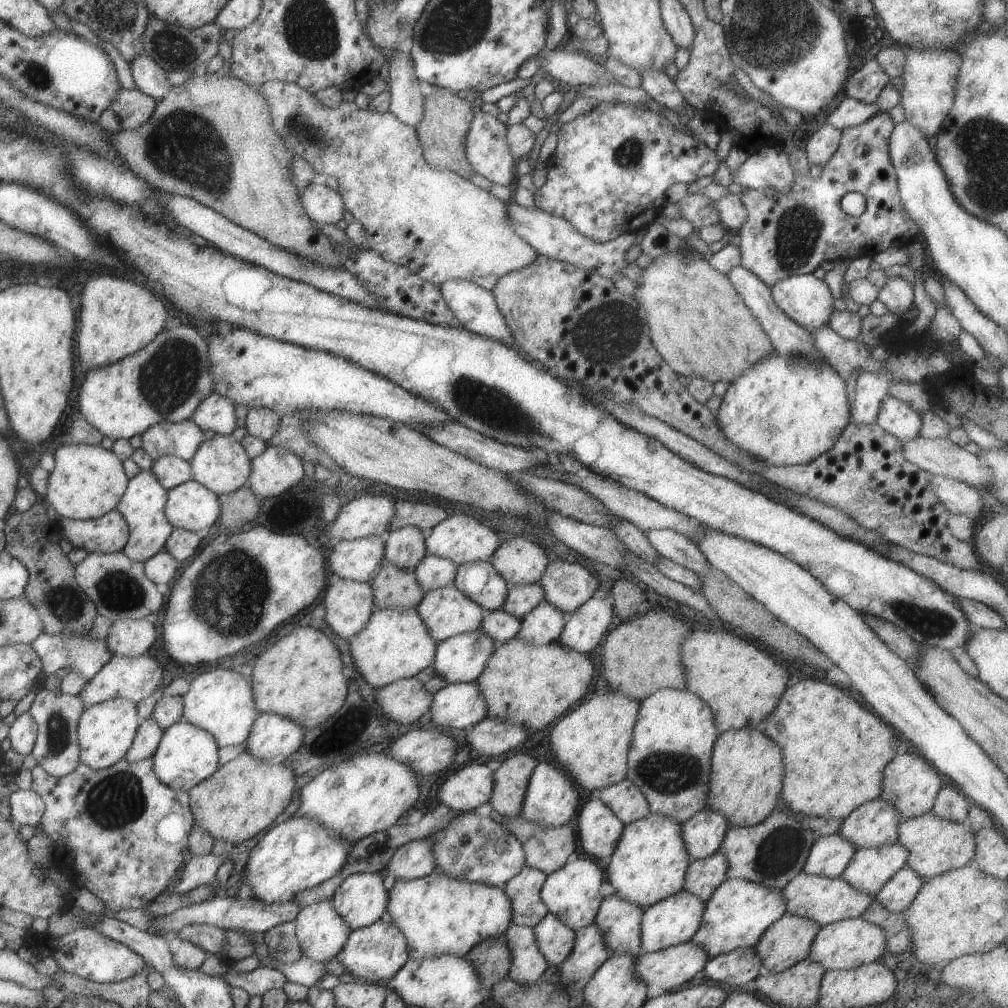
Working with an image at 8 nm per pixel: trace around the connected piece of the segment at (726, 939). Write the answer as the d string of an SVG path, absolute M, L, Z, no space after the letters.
M727 878L705 902L700 928L691 941L701 946L710 959L734 949L754 948L765 930L786 912L781 891L773 891L744 879Z

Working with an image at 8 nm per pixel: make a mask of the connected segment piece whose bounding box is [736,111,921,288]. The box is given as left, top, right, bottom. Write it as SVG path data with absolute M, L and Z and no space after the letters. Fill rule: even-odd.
M882 111L876 116L873 116L871 119L868 119L866 123L856 125L855 127L846 127L841 131L841 139L836 152L823 166L821 176L813 177L808 174L805 177L796 177L792 190L787 194L777 192L776 196L769 198L764 195L762 190L748 189L748 191L743 194L743 192L739 189L736 189L748 211L748 218L739 230L740 245L738 248L741 252L741 265L746 268L746 270L751 270L760 280L762 280L762 282L764 282L764 284L767 284L771 288L771 286L774 286L779 280L790 278L794 275L807 275L813 273L820 266L820 264L822 264L822 262L826 262L826 260L850 260L851 262L853 259L863 256L874 257L877 253L886 250L886 248L902 248L910 246L912 242L916 242L914 238L920 234L921 230L920 227L917 226L916 222L912 220L912 217L909 216L909 212L906 210L903 200L901 199L895 166L891 161L889 153L889 140L894 127L895 123L892 121L889 113L885 111ZM850 191L858 191L866 197L867 209L860 216L850 216L849 214L846 214L840 206L841 198Z

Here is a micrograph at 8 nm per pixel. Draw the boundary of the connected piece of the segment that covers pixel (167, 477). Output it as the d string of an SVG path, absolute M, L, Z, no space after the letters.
M174 455L157 458L153 461L151 471L167 491L189 481L193 475L191 464Z

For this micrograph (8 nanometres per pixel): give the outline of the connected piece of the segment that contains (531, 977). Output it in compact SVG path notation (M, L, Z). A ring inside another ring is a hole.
M511 922L504 936L512 964L507 981L524 986L540 982L540 976L549 967L549 962L537 946L534 929Z

